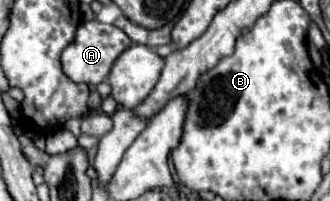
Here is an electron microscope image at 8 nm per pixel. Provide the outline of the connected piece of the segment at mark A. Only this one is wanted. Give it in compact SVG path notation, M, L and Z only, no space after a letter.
M85 20L79 24L75 40L63 50L61 54L61 64L63 72L73 80L73 82L85 82L85 84L99 84L107 78L115 58L131 44L129 36L115 28L113 24L103 24L99 20Z

